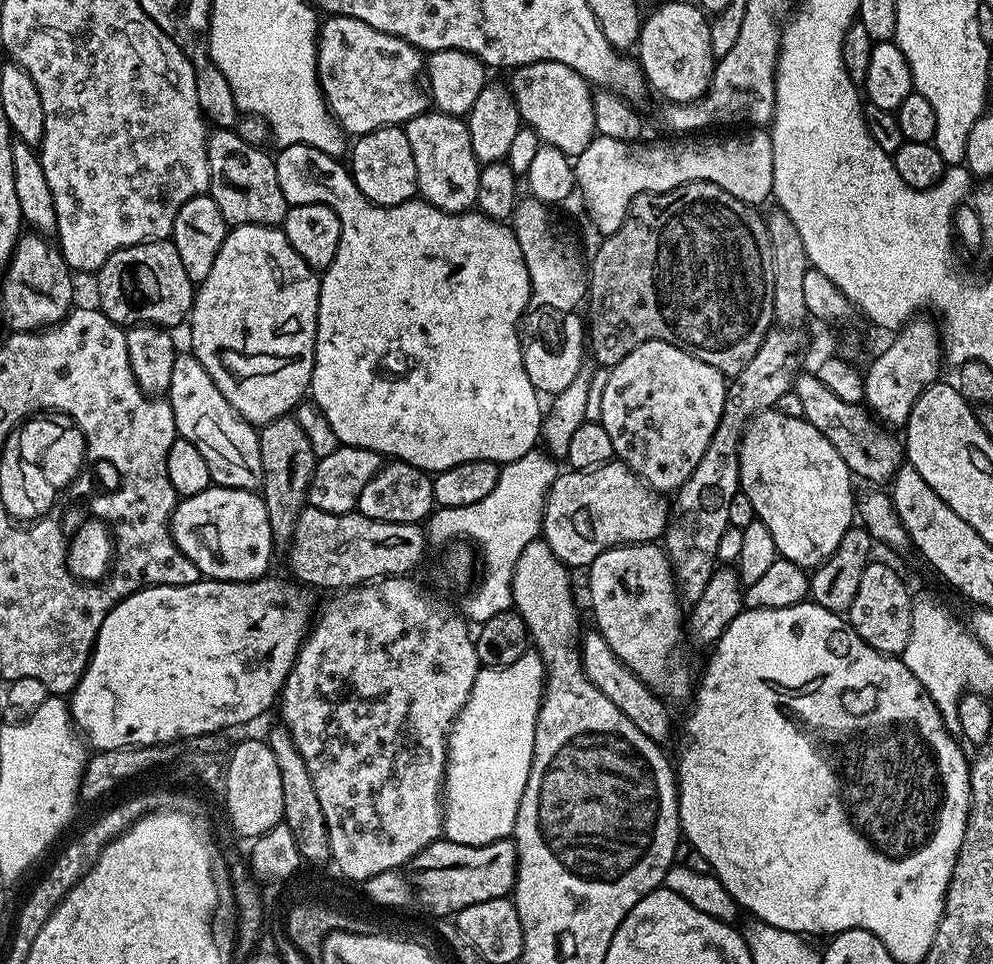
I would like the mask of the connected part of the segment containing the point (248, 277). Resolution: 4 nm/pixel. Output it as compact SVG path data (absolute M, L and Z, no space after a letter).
M237 224L229 227L228 236L222 242L218 250L218 258L214 258L214 266L210 266L210 274L206 274L204 281L195 289L190 313L190 325L192 324L192 348L191 355L206 366L206 374L214 378L214 386L222 390L222 398L234 406L234 410L247 424L263 426L274 422L278 418L289 415L296 405L301 403L309 395L312 383L312 371L314 370L314 358L316 357L316 319L318 318L318 298L320 297L320 276L317 269L312 268L290 246L283 227L271 224Z

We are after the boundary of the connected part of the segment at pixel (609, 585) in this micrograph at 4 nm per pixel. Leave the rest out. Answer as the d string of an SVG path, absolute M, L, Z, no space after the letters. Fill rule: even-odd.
M649 542L607 548L588 565L586 575L588 600L596 619L594 628L606 638L610 650L657 696L687 701L694 692L694 676L679 660L680 643L686 640L685 633L680 633L680 627L686 624L686 612L672 579L672 563L663 547Z

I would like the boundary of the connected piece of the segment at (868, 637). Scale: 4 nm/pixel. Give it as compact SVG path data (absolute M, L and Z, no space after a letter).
M869 562L864 568L862 582L858 582L858 594L848 608L846 619L853 630L860 635L874 650L887 656L900 656L910 642L912 625L913 593L908 593L904 580L888 564Z

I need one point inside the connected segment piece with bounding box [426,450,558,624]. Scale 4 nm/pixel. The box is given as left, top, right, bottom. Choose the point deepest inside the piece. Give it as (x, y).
(502, 524)

